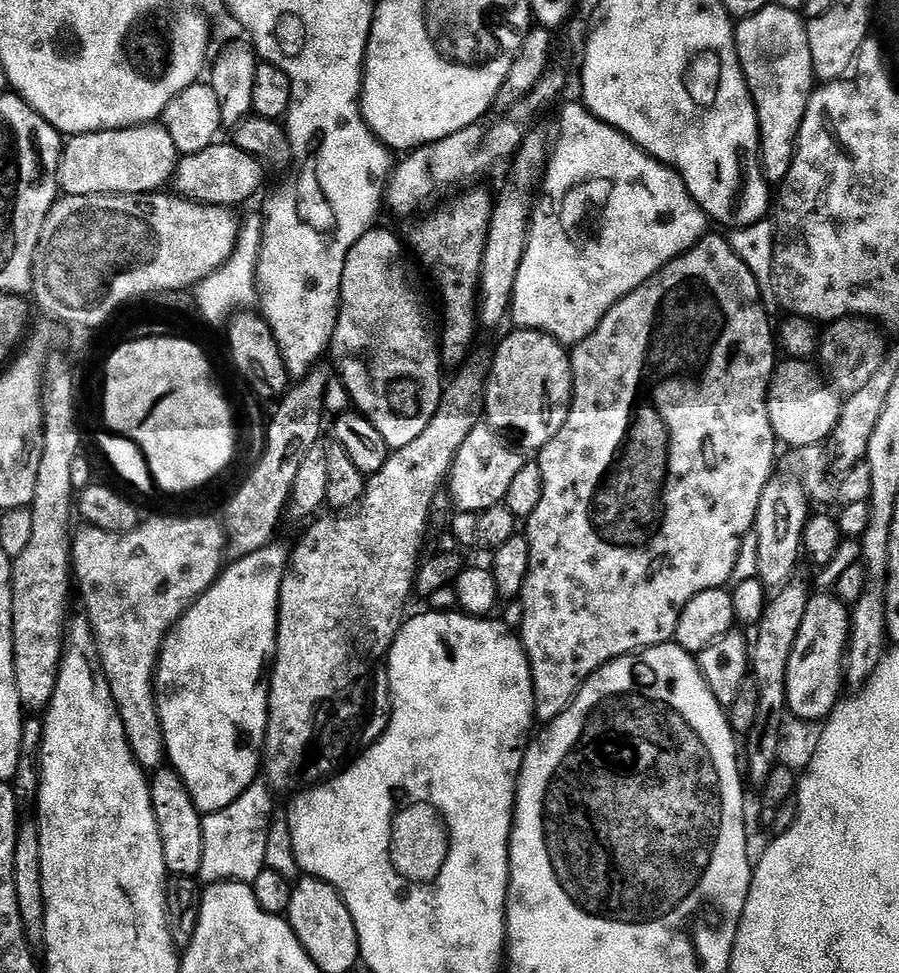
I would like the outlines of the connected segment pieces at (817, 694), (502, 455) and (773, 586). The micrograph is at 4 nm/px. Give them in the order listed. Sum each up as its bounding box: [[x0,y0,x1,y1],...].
[[788,594,852,722],[448,429,526,513],[754,480,812,598]]

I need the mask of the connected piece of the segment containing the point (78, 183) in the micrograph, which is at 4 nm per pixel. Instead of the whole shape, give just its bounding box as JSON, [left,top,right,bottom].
[60,122,178,196]

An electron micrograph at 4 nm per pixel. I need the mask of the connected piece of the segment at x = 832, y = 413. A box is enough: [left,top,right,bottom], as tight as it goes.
[768,358,842,450]

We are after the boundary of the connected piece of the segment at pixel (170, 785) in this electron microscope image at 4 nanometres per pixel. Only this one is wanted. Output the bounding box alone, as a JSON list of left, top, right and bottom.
[150,770,204,877]

